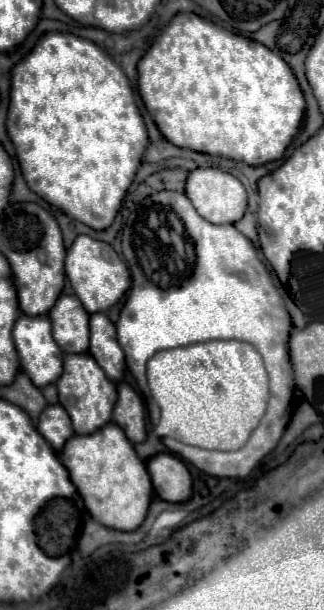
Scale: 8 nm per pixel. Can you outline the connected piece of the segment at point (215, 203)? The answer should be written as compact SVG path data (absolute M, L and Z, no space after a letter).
M196 168L188 174L186 196L198 210L198 214L212 224L234 224L246 212L246 190L238 178L218 168Z

